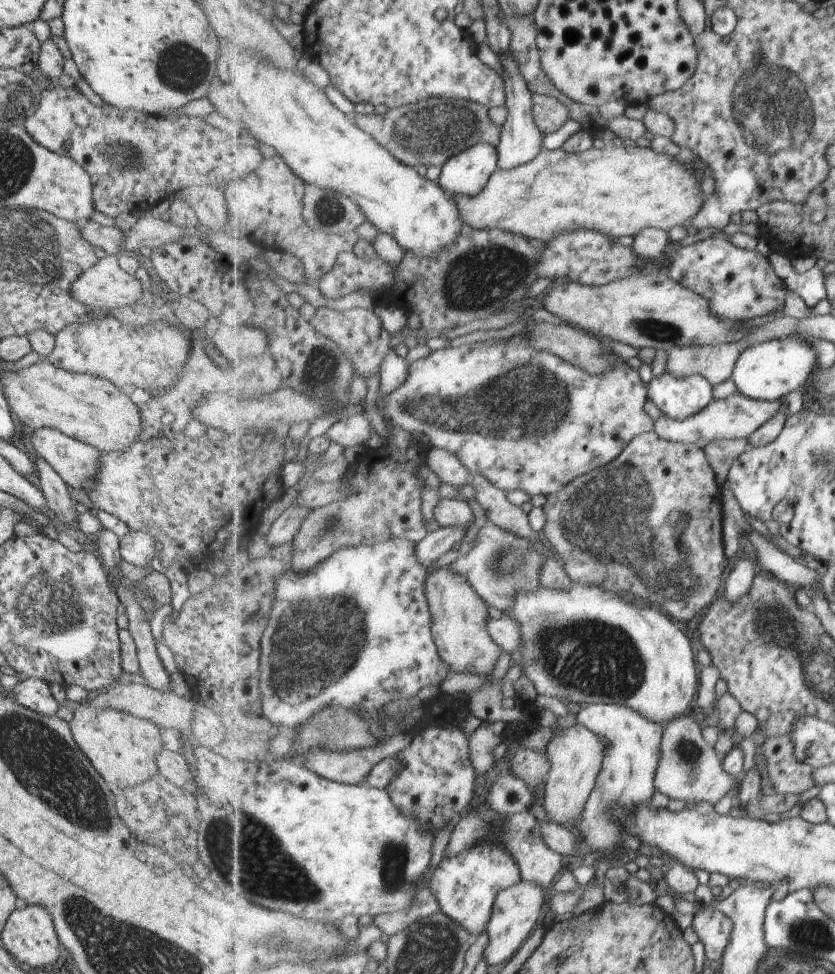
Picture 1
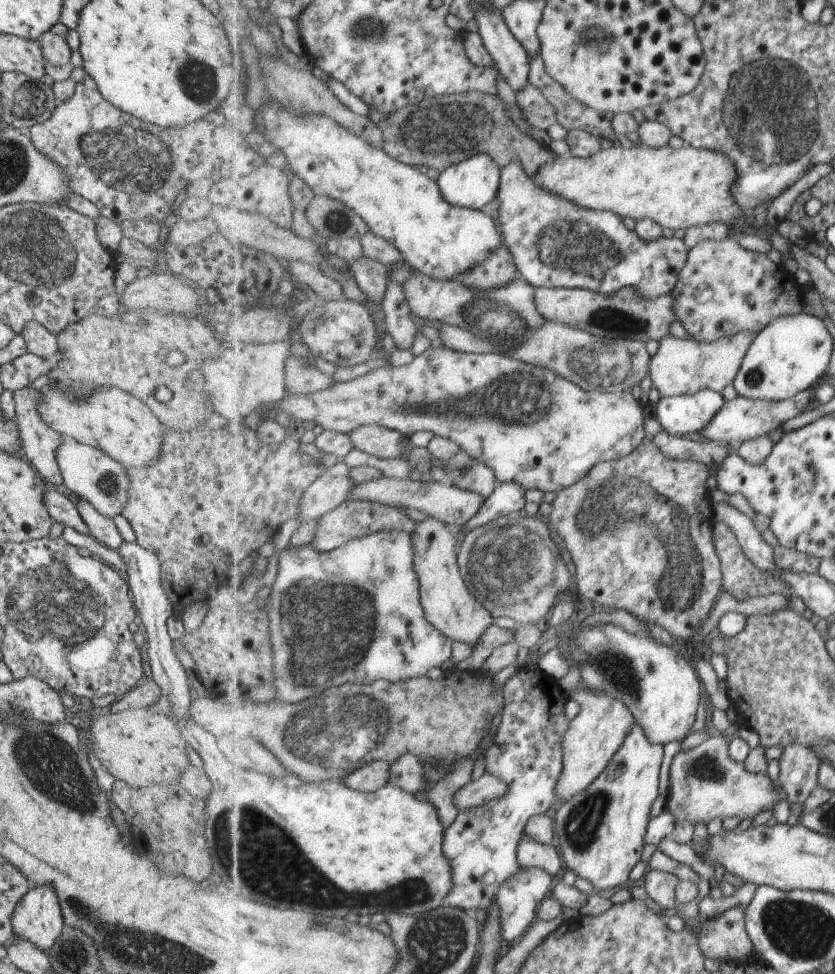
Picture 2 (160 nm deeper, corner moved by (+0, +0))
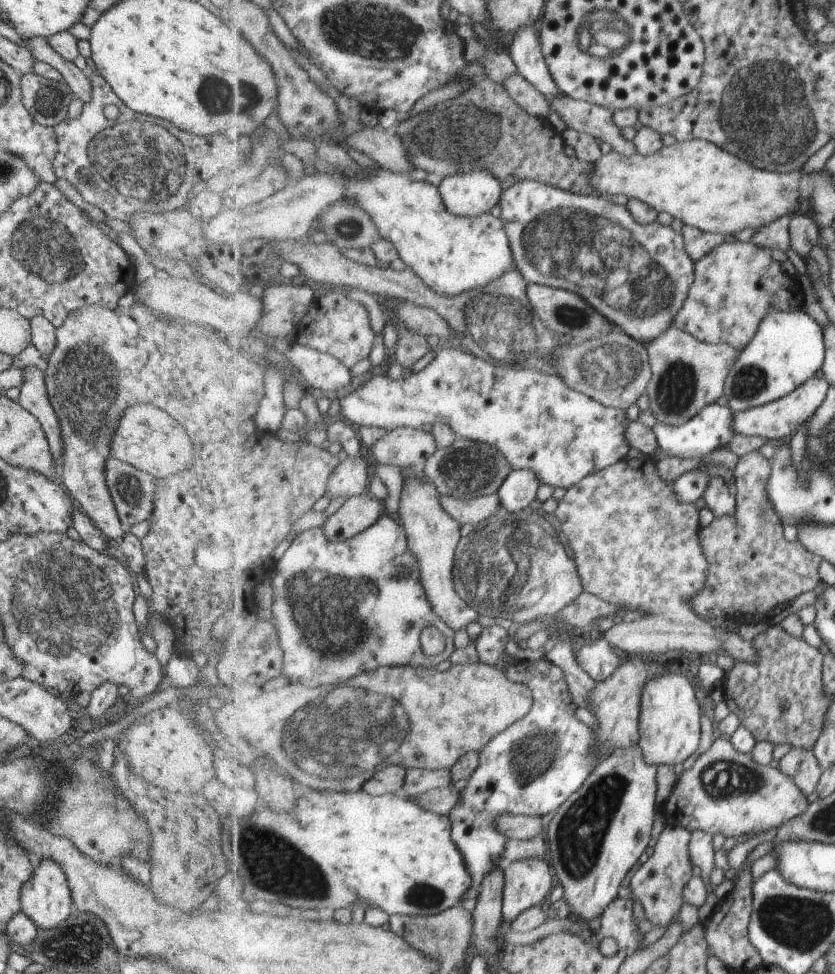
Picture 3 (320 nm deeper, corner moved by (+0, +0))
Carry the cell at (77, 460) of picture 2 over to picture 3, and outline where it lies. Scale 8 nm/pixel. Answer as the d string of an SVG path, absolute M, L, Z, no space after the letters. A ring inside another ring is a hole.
M111 456L105 460L103 476L124 533L133 524L147 521L153 510L155 482L159 480Z

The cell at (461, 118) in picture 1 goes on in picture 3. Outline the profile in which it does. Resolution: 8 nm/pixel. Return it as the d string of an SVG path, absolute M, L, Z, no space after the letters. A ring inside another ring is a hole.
M482 75L459 98L431 106L427 112L421 112L417 116L409 115L404 120L399 120L395 126L395 134L399 134L399 138L403 140L403 146L409 152L411 164L426 173L441 175L443 179L451 178L455 174L467 174L473 170L486 168L501 180L504 190L511 188L517 182L533 180L558 187L569 193L585 195L593 193L593 184L591 184L593 163L583 162L576 156L569 158L565 154L566 142L557 128L548 119L540 119L523 111L511 99L502 84L493 82L486 75Z

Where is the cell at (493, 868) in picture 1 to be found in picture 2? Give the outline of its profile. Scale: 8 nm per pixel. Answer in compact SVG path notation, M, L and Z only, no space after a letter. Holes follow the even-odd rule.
M519 668L509 677L503 686L506 708L502 714L500 727L494 736L493 744L486 751L485 773L499 777L507 783L507 792L500 798L487 804L457 811L455 822L446 830L444 853L454 868L456 886L447 896L447 902L463 910L483 909L488 912L492 898L497 896L501 885L521 870L519 864L519 846L524 830L531 817L543 815L558 798L556 789L564 769L564 735L570 729L571 721L565 716L565 706L569 697L561 691L556 678L535 668Z

